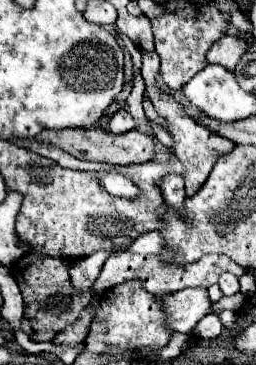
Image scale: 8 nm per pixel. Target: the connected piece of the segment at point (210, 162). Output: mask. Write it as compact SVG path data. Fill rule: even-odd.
M154 50L142 53L141 75L145 82L146 92L155 110L159 112L159 116L163 116L163 118L167 120L167 126L165 126L165 128L167 128L167 130L171 132L171 136L175 138L173 154L175 154L175 156L183 162L183 166L185 166L185 190L187 190L187 196L193 196L193 194L205 184L205 180L207 180L211 168L215 166L215 162L219 160L219 156L225 154L225 152L229 152L229 150L233 150L235 144L229 142L227 138L221 138L221 136L209 132L209 130L203 128L203 126L197 126L197 122L195 122L193 118L189 118L189 116L183 112L181 104L177 104L171 94L162 92L157 87L155 80L159 68L160 59Z

